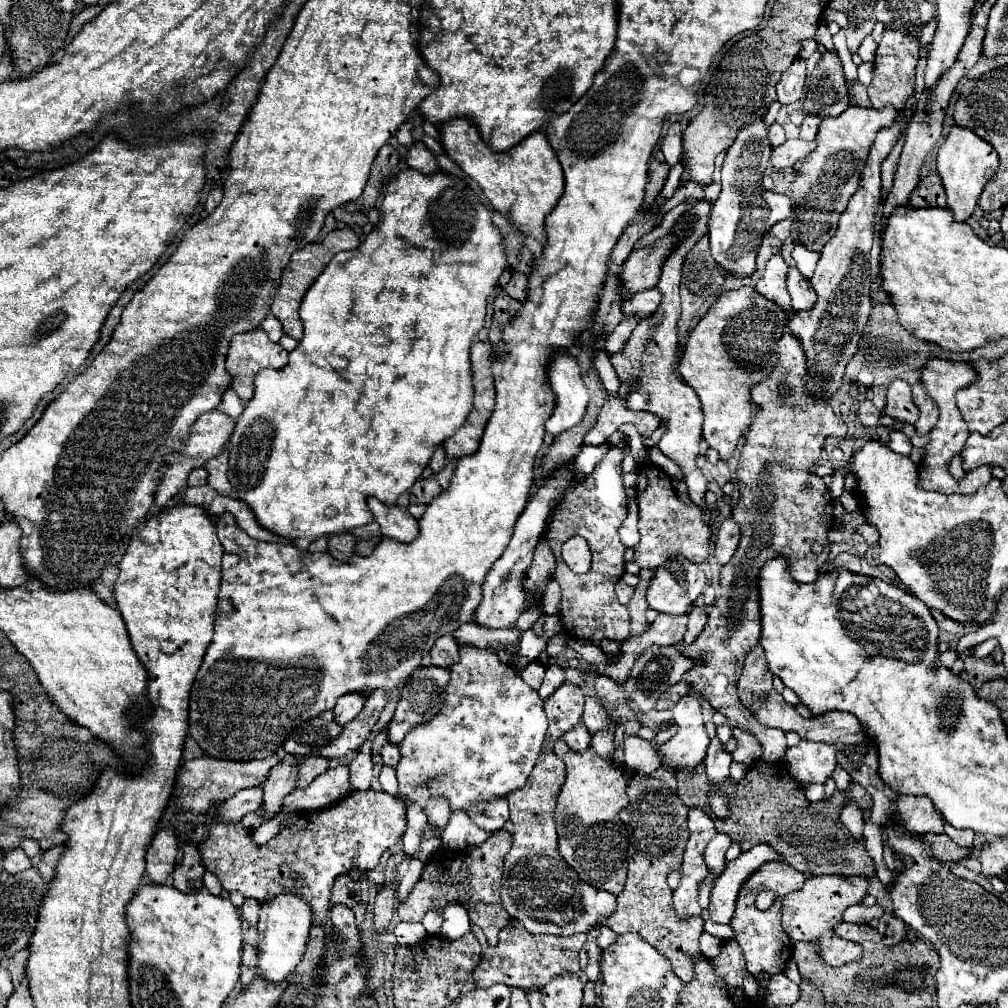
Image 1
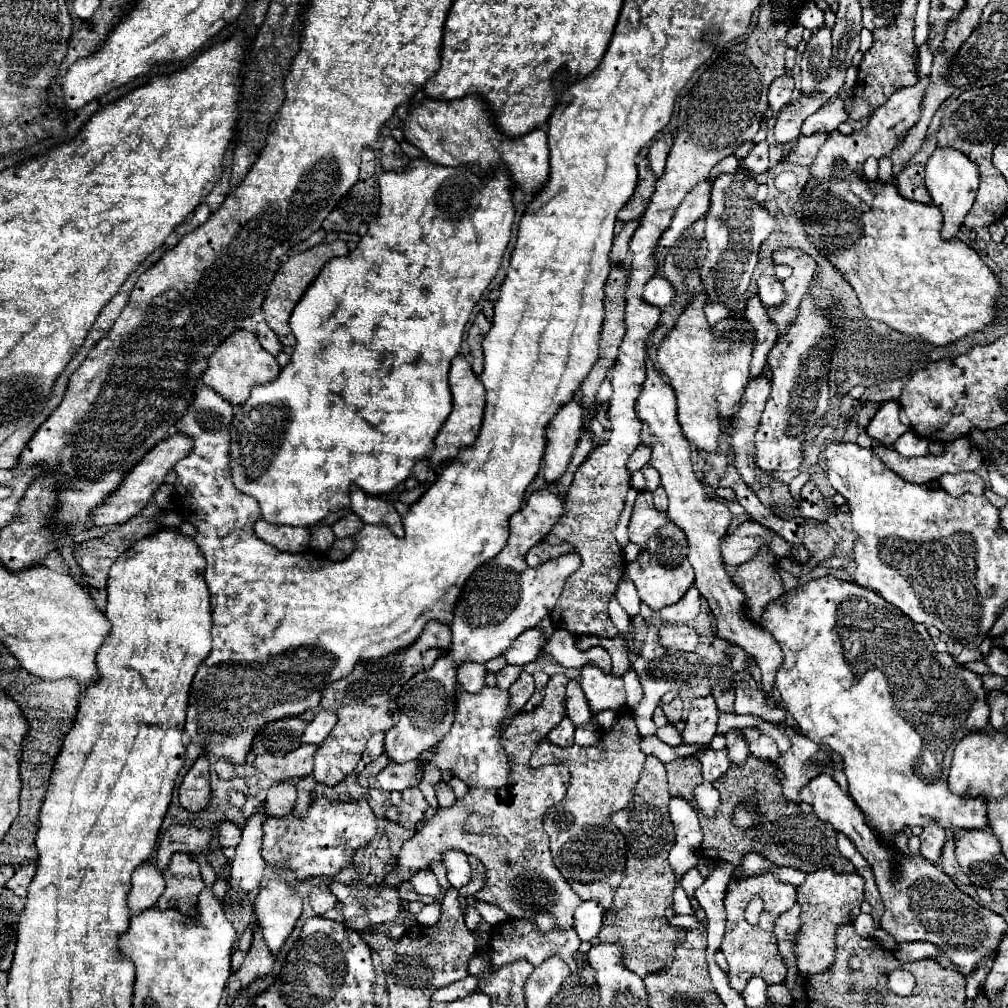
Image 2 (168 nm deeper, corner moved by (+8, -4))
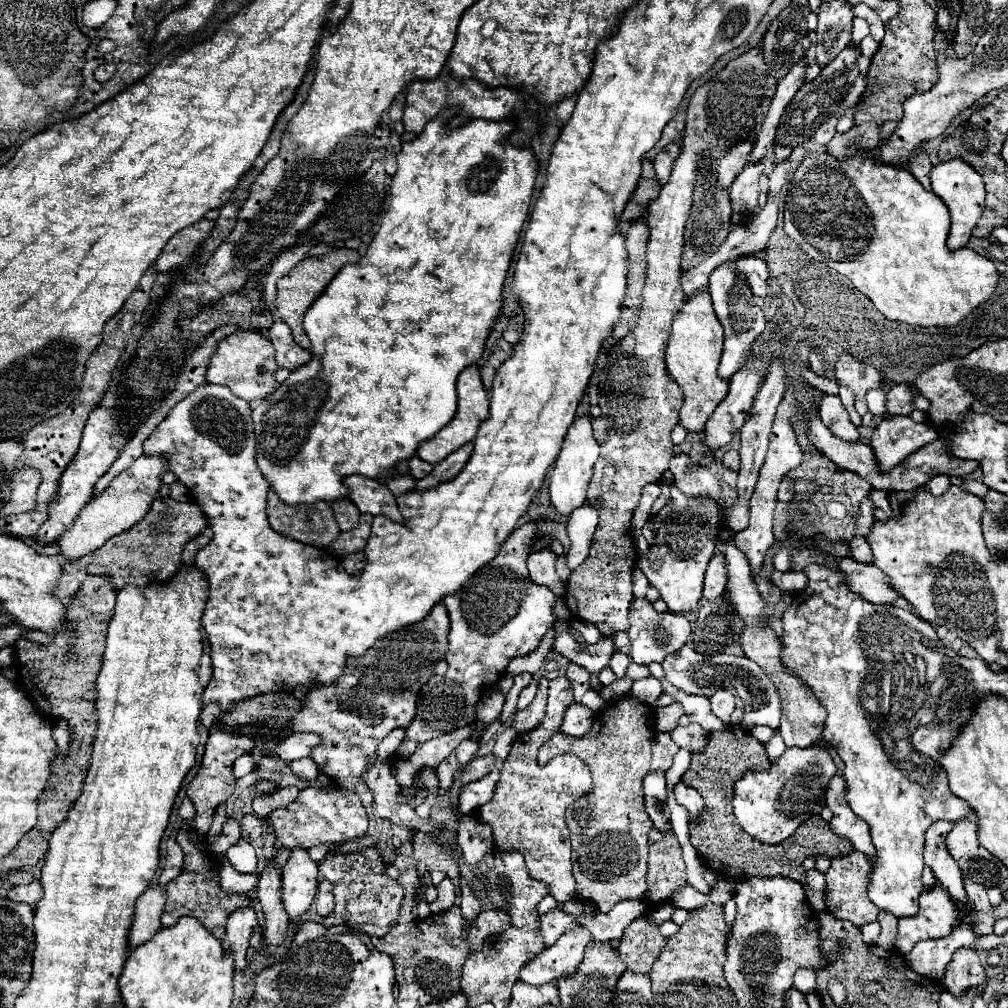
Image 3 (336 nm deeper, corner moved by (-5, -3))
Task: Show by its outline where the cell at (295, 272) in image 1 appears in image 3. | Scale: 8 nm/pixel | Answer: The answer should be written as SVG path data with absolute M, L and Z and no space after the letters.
M342 247L342 249L336 249L336 251L330 251L326 255L320 255L320 257L306 257L302 259L286 277L282 277L278 281L278 297L276 297L276 309L282 317L282 321L292 329L292 337L294 341L304 347L304 349L310 349L310 339L304 335L304 329L302 329L302 319L304 319L304 313L308 311L308 307L314 303L314 299L326 289L326 285L332 281L332 277L340 271L342 265L346 263L356 263L360 259L360 253L354 251L354 249L348 249L348 247Z

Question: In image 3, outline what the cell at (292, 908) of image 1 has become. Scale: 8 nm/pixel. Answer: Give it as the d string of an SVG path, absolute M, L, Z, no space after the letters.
M292 849L292 857L282 869L282 903L292 923L310 909L318 885L318 865L306 853L306 849Z

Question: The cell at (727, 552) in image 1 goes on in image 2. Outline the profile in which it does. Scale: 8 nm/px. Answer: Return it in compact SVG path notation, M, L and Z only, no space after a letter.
M743 522L727 534L721 542L721 552L727 566L739 566L749 562L763 546L771 548L777 560L789 558L795 564L807 564L811 558L811 552L807 552L803 544L789 544L783 536L757 522Z

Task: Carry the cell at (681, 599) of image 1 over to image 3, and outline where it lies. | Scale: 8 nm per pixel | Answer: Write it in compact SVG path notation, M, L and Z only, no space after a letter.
M674 485L670 489L674 507L666 519L660 521L656 543L646 553L646 559L638 561L638 569L648 577L650 585L658 589L660 597L674 613L696 609L702 597L702 583L708 561L714 553L714 539L718 531L718 507L710 499L684 497Z

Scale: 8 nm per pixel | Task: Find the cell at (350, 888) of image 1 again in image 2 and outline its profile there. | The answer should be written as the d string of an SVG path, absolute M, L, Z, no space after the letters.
M315 886L313 890L311 890L311 894L309 894L309 904L311 904L311 908L313 908L313 912L317 914L317 916L325 916L325 912L327 910L331 910L331 908L335 908L337 906L337 900L335 900L335 896L327 890L327 886Z

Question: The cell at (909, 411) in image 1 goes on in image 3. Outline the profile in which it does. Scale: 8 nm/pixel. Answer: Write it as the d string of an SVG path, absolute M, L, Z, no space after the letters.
M894 415L882 419L872 433L872 449L882 469L892 469L906 455L918 451L926 443L938 439L938 433L928 425L916 425L910 417Z

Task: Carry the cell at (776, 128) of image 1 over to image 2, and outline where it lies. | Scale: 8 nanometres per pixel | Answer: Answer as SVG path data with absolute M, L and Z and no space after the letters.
M759 142L753 146L753 150L747 154L747 158L741 160L741 168L755 176L755 174L761 174L769 168L769 148L767 148L767 142Z

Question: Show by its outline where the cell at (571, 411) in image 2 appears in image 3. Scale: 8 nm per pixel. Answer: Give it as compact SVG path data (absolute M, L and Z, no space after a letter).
M580 415L576 417L576 421L570 425L570 431L566 435L566 443L562 445L562 451L552 467L550 473L550 501L554 505L554 509L562 515L562 517L570 517L570 513L584 505L586 501L586 487L590 483L590 475L592 475L592 467L598 459L600 447L598 441L592 435L592 423L588 415Z

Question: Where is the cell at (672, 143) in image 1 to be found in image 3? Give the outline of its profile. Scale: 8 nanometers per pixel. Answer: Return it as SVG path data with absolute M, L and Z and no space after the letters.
M662 149L656 159L654 159L654 169L656 169L656 175L658 175L658 181L664 185L668 179L670 179L670 173L672 173L672 163L674 159L668 155L666 149Z

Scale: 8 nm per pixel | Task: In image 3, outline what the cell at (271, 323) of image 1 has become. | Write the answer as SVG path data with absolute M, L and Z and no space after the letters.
M282 321L272 323L268 339L272 341L272 345L274 345L274 349L276 349L276 361L278 361L280 367L286 367L286 369L292 371L292 369L304 365L304 363L310 359L310 351L302 349L302 347L292 339L290 329L288 329L286 323L282 323Z

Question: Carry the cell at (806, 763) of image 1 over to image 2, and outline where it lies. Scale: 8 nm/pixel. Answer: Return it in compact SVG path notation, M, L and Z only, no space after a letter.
M825 774L813 778L801 790L801 800L813 806L813 812L821 822L829 822L835 830L849 836L861 856L869 862L875 874L875 884L885 904L879 926L887 934L891 934L897 944L919 940L931 942L943 948L943 952L955 962L957 970L963 976L969 976L979 960L997 950L997 944L1007 928L1005 920L999 914L981 908L971 896L961 892L939 866L925 860L919 854L917 836L909 838L909 852L913 854L913 858L907 858L905 854L893 854L885 844L877 840L875 832L865 824L863 814L859 812L859 808L855 808L847 792L843 792L839 784Z

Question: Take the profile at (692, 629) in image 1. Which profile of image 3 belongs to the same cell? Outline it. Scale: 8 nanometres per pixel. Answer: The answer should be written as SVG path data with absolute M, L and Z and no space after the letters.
M634 599L630 605L630 629L628 629L630 641L632 641L632 659L640 665L648 665L652 661L662 663L668 653L678 651L690 641L692 625L681 613L656 613L654 607L644 599Z

